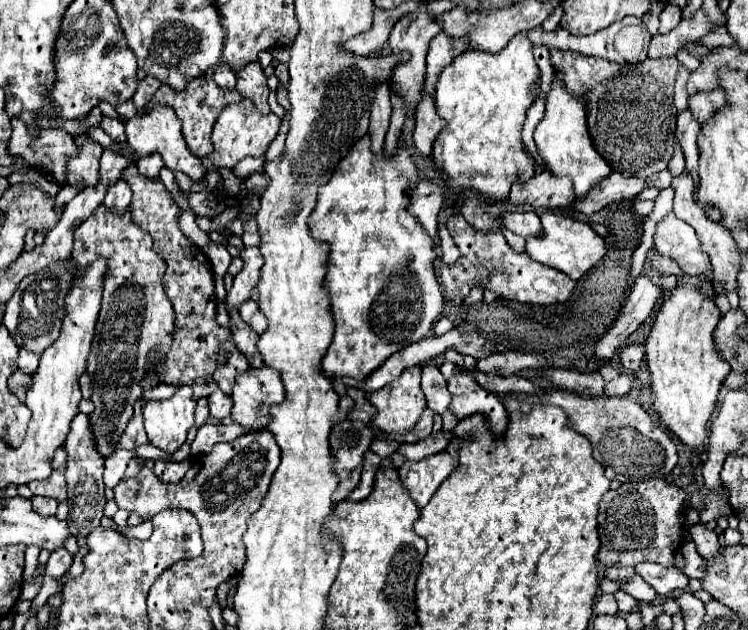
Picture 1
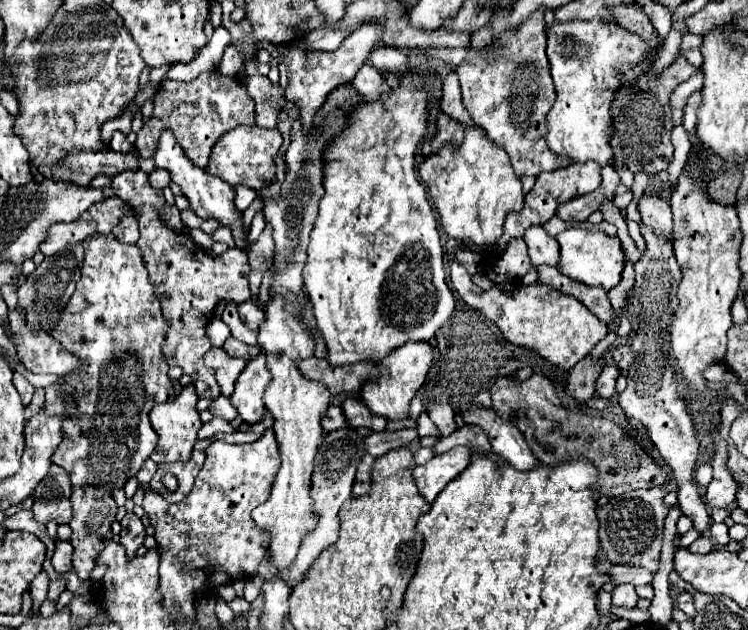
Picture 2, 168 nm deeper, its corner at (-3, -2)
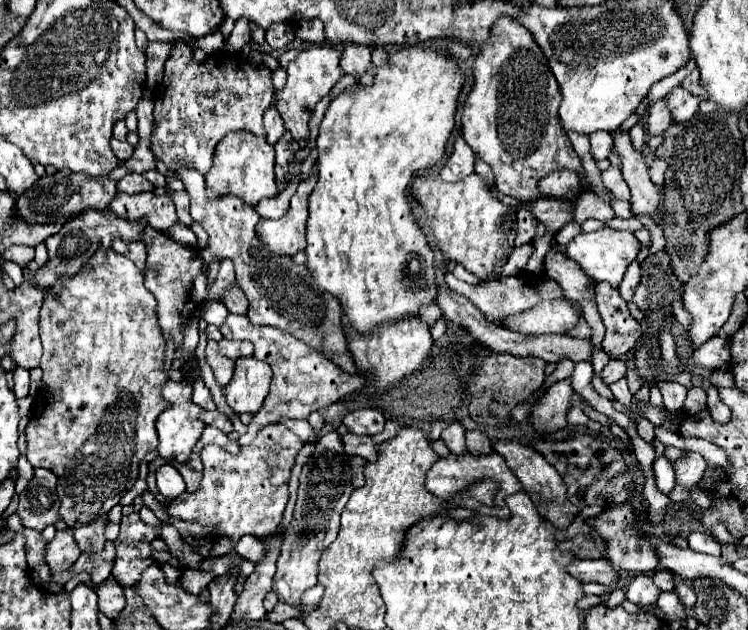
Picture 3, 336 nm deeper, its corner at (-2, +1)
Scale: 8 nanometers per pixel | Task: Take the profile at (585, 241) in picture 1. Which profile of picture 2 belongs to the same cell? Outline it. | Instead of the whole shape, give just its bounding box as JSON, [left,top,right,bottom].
[557,227,623,291]

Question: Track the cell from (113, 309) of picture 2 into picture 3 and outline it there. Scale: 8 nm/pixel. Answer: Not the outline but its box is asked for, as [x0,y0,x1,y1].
[26,248,170,528]

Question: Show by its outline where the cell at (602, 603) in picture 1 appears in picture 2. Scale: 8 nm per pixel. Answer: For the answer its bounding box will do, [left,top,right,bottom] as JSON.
[611,585,639,609]

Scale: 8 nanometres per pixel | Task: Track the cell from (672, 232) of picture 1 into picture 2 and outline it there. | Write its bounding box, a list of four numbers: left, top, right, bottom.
[639,193,675,241]

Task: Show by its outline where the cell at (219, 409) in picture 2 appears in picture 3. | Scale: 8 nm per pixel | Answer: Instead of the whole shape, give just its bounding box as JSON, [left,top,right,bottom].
[202,410,232,434]

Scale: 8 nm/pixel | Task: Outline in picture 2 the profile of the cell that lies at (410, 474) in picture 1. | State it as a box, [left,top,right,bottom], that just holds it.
[413,447,471,503]

